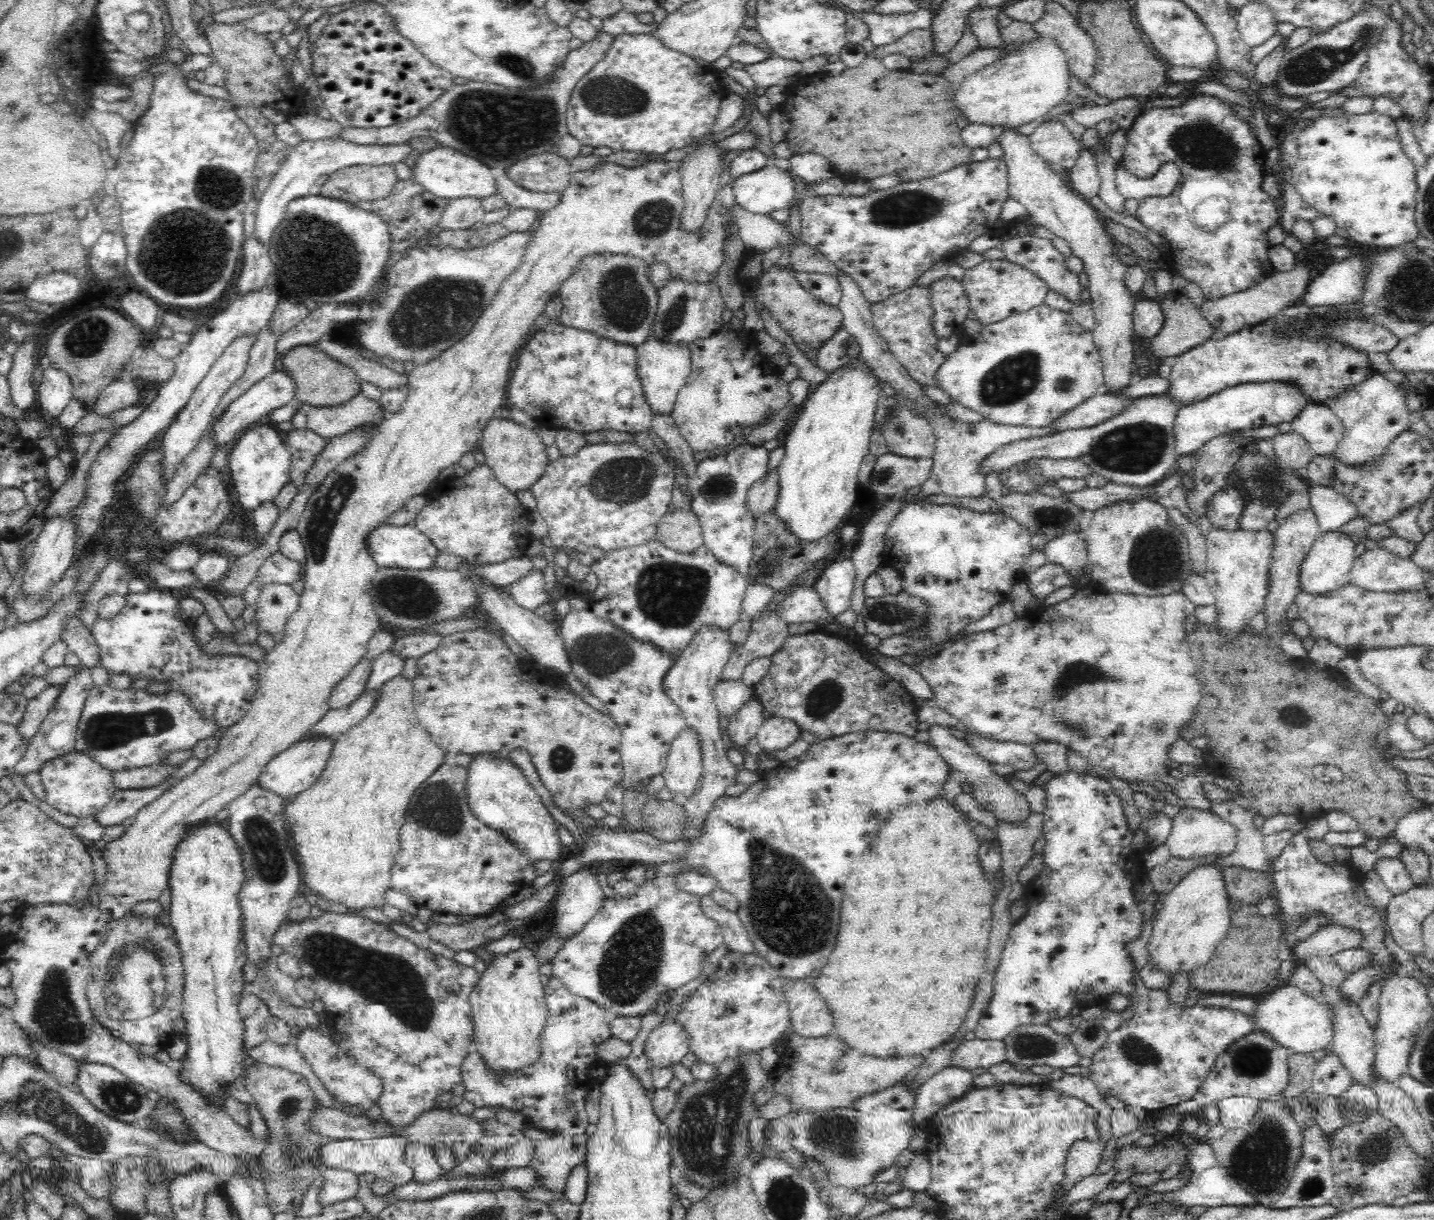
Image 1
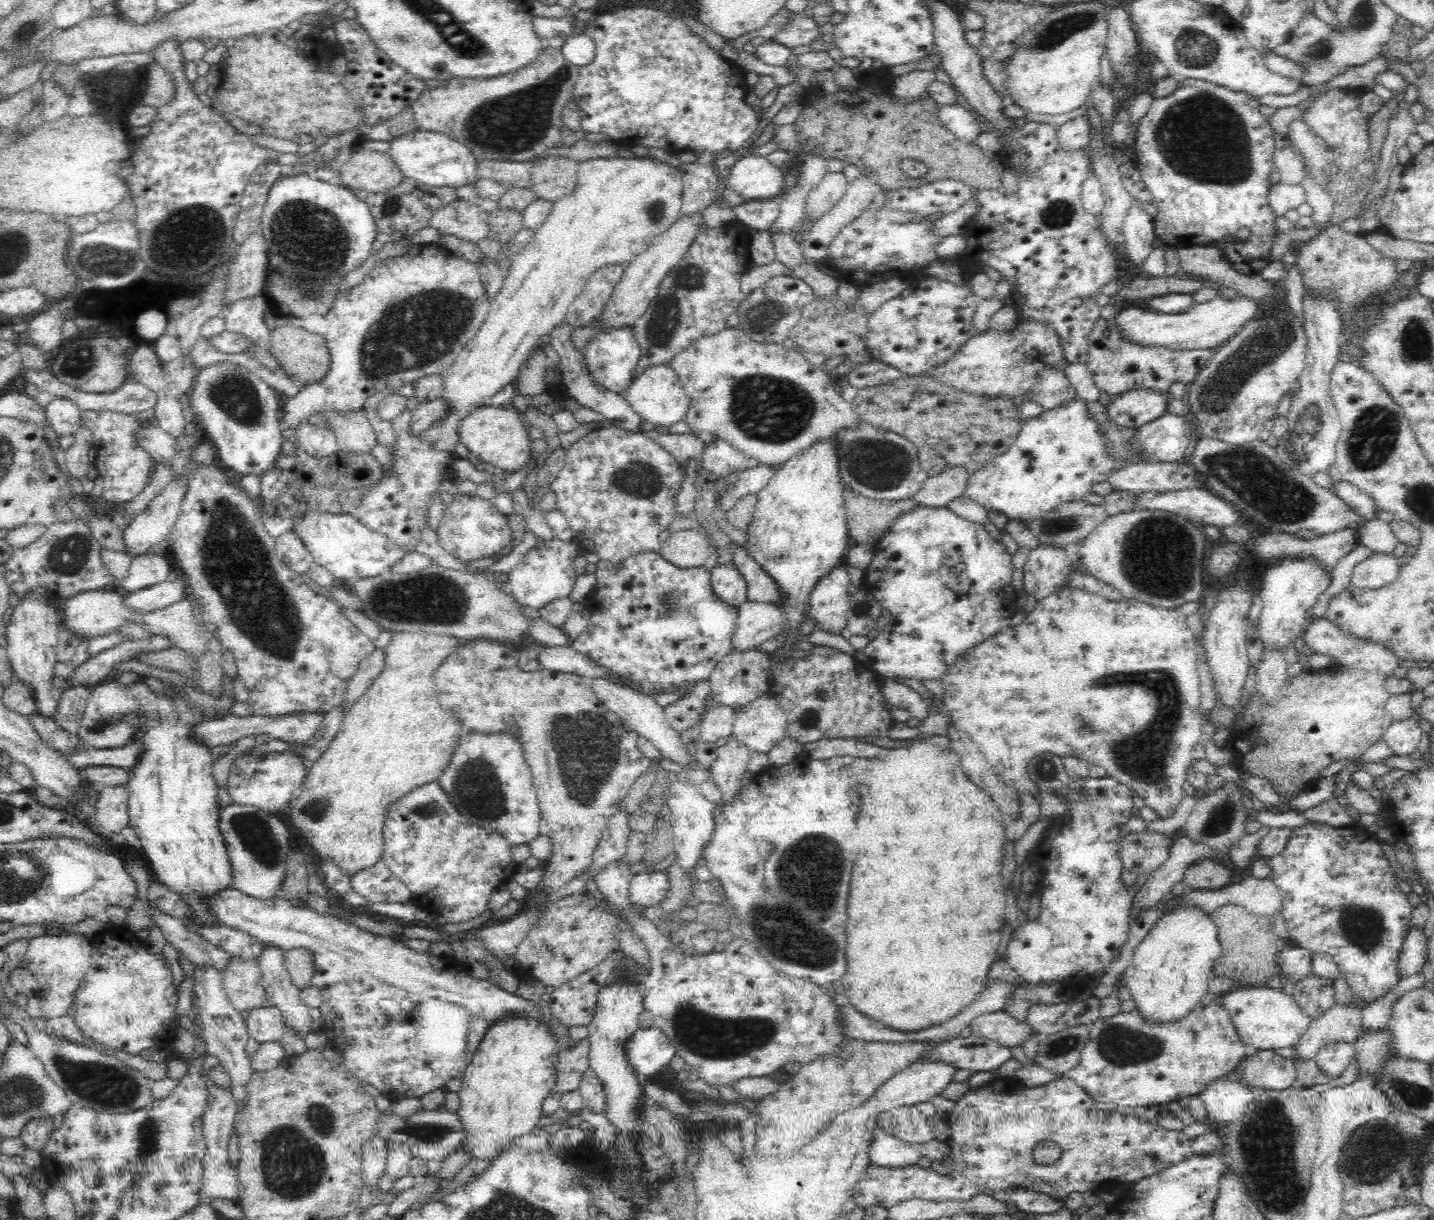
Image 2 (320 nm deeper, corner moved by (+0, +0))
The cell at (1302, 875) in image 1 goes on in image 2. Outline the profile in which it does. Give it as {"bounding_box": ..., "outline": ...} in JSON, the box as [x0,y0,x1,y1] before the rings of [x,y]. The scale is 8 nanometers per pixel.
{"bounding_box":[1267,820,1413,1007],"outline":[[[1304,820],[1298,827],[1292,829],[1286,846],[1267,861],[1271,868],[1268,877],[1279,888],[1282,897],[1281,913],[1290,933],[1289,942],[1312,953],[1329,954],[1347,980],[1355,1000],[1363,1007],[1388,994],[1398,984],[1399,954],[1411,929],[1413,911],[1408,892],[1399,887],[1377,834],[1355,823],[1336,827]]]}

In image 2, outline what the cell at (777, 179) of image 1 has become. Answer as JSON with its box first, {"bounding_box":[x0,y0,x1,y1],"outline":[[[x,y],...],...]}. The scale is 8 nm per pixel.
{"bounding_box":[726,154,784,201],"outline":[[[747,154],[739,158],[728,171],[726,186],[735,190],[745,201],[777,199],[784,189],[784,171],[774,166],[766,155]]]}

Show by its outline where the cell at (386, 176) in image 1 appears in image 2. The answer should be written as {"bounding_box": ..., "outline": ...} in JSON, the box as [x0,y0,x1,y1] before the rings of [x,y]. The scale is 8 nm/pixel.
{"bounding_box":[336,150,403,193],"outline":[[[357,150],[351,154],[351,157],[340,167],[336,168],[336,182],[350,188],[351,191],[365,190],[369,193],[386,192],[403,181],[403,174],[392,160],[392,157],[386,152],[378,152],[376,150]]]}

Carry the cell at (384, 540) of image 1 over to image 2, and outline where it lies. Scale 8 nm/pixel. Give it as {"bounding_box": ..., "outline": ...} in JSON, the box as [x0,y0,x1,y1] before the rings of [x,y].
{"bounding_box":[292,510,404,581],"outline":[[[308,510],[295,516],[292,531],[303,540],[304,547],[313,557],[316,565],[322,566],[337,579],[355,581],[379,576],[389,571],[404,556],[394,542],[384,535],[370,531],[351,513],[332,514],[321,510]]]}

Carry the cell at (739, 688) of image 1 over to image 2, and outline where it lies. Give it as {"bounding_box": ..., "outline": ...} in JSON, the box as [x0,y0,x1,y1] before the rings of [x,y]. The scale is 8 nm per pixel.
{"bounding_box":[698,704,736,742],"outline":[[[713,704],[704,714],[698,729],[700,742],[716,742],[720,738],[731,736],[736,709],[729,706]]]}

